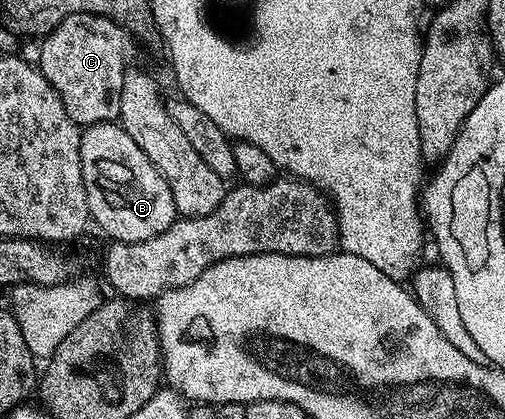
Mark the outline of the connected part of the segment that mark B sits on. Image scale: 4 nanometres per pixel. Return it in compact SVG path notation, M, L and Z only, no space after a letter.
M117 123L104 125L91 125L82 132L81 146L79 147L79 159L83 167L83 187L87 191L87 203L89 215L94 226L98 225L107 236L113 237L114 242L142 241L151 239L176 221L179 214L175 207L175 199L171 199L171 187L167 187L167 179L143 155L143 147L127 135L127 131Z

